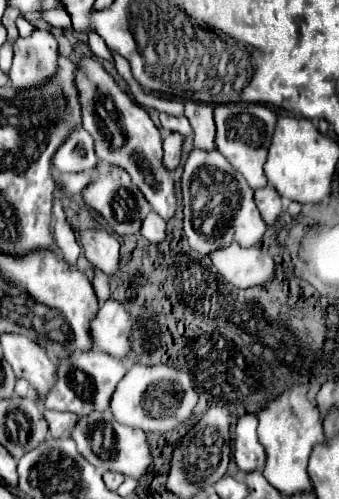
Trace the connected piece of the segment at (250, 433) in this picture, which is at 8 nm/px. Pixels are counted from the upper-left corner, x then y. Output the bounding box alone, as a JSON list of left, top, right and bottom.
[234,414,266,474]

